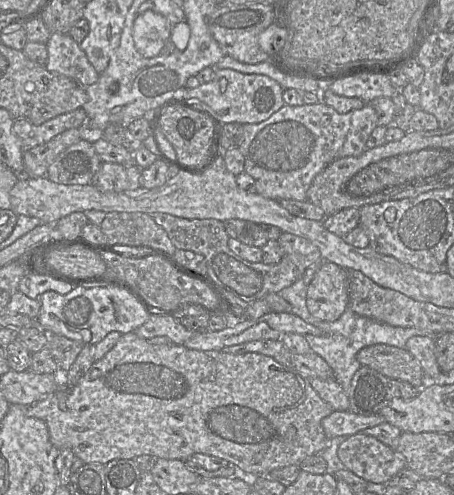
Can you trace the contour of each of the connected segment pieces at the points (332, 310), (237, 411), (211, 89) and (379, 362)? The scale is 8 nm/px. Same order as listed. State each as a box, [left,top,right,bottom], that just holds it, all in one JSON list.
[[307,261,349,321],[27,331,333,477],[179,69,284,127],[356,344,428,388]]

